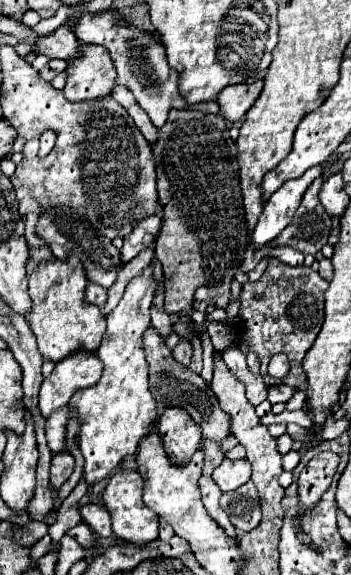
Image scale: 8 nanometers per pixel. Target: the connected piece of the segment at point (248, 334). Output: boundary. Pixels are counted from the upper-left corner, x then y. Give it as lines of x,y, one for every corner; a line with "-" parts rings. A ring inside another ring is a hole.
316,271
308,275
300,275
294,279
258,279
242,285
238,297
238,325
234,345
244,353
256,353
262,365
262,379
266,387
272,385
290,385
302,387
306,383
306,375
302,371
302,359
306,351
312,347
314,339
320,333
324,321
324,293
328,289
328,281
322,279
-
284,353
290,361
290,373
284,379
272,379
266,373
268,361
272,355

